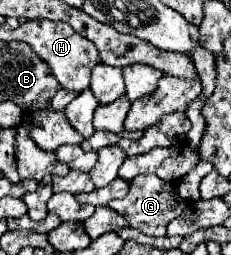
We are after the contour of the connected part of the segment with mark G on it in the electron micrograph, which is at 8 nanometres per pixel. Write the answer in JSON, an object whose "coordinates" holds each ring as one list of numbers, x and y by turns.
{"coordinates":[[140,174,138,178,134,178,130,182,130,192,108,204,112,210,116,210,118,214,126,216,130,226,148,234,148,236,166,236,166,226,170,224,170,220,174,220,178,214,182,214,182,210,188,206,188,202,184,198,180,198,176,184,174,182,162,182,158,176,154,174]]}

